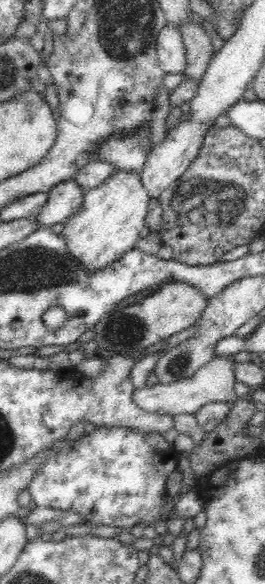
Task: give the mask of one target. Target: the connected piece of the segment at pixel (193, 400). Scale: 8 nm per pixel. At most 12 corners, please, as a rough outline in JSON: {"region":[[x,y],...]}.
{"region":[[215,356],[191,377],[133,389],[149,413],[195,414],[233,402],[235,374]]}

